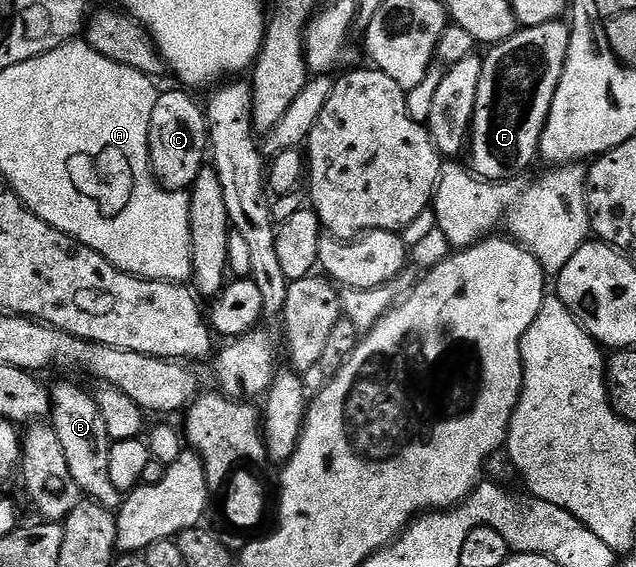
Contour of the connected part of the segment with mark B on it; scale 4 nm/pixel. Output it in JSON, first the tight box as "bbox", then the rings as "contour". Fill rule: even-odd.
{"bbox":[48,383,123,507],"contour":[[[58,383],[49,388],[49,393],[48,419],[56,429],[56,437],[64,448],[64,457],[68,461],[68,473],[72,473],[72,481],[76,481],[87,500],[99,503],[101,507],[121,507],[123,492],[118,491],[116,485],[112,485],[112,476],[108,470],[108,453],[112,440],[95,396],[74,383]]]}

